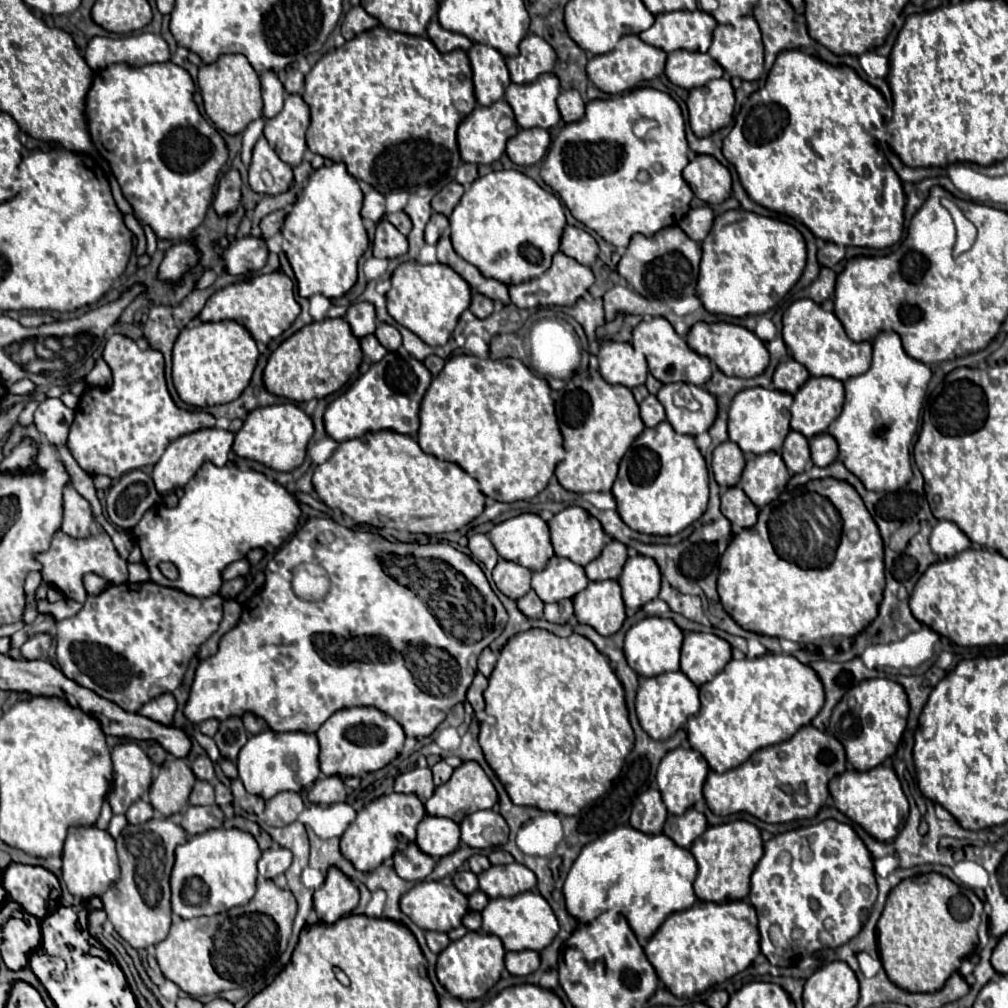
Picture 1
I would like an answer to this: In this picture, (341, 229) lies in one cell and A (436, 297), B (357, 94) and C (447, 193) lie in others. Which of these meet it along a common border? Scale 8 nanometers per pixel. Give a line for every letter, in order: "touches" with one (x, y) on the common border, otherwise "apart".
A: apart
B: touches (347, 169)
C: apart

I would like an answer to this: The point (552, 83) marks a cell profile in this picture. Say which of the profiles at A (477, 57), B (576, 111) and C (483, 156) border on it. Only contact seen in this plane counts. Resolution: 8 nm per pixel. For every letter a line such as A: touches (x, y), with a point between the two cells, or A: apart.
A: touches (505, 90)
B: touches (556, 104)
C: touches (513, 112)

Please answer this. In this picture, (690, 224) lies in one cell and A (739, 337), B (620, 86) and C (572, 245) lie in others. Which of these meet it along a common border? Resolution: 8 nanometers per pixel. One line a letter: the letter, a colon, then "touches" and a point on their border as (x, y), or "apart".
A: apart
B: apart
C: apart

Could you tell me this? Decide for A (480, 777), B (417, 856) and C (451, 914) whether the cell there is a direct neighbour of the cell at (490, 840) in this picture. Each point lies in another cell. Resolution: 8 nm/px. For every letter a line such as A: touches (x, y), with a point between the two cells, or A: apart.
A: touches (476, 811)
B: apart
C: apart

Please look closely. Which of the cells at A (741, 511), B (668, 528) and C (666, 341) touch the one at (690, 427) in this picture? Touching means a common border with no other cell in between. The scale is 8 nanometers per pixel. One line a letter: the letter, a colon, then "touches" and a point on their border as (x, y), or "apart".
A: apart
B: touches (678, 431)
C: touches (671, 382)

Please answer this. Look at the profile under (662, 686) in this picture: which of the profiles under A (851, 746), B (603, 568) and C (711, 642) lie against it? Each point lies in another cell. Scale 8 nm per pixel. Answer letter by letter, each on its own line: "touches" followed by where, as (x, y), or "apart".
A: apart
B: apart
C: touches (689, 678)

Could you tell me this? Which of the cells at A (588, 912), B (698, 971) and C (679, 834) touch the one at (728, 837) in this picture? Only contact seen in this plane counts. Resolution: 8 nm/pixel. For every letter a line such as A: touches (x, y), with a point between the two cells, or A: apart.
A: touches (696, 873)
B: touches (722, 901)
C: touches (698, 837)

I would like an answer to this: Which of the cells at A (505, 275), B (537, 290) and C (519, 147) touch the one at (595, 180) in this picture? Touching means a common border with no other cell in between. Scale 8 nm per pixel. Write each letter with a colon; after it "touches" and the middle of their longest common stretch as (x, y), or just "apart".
A: touches (558, 197)
B: apart
C: touches (546, 151)

